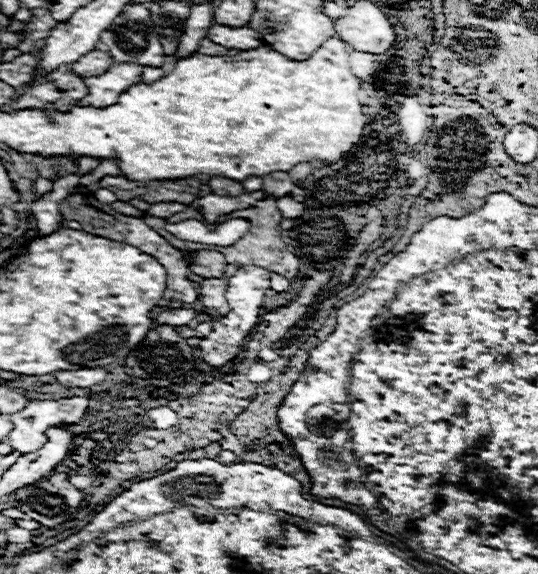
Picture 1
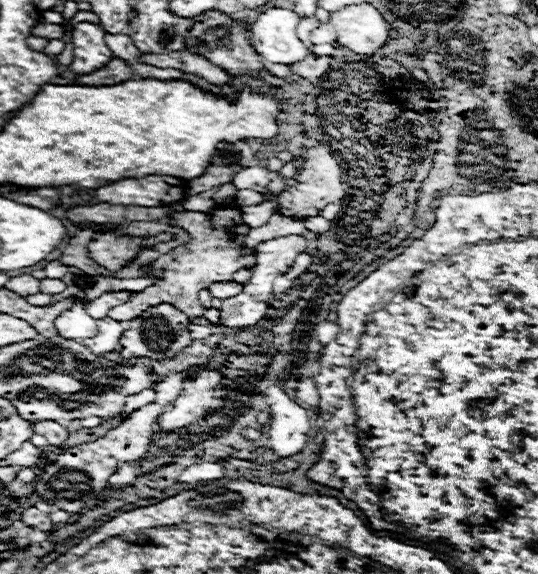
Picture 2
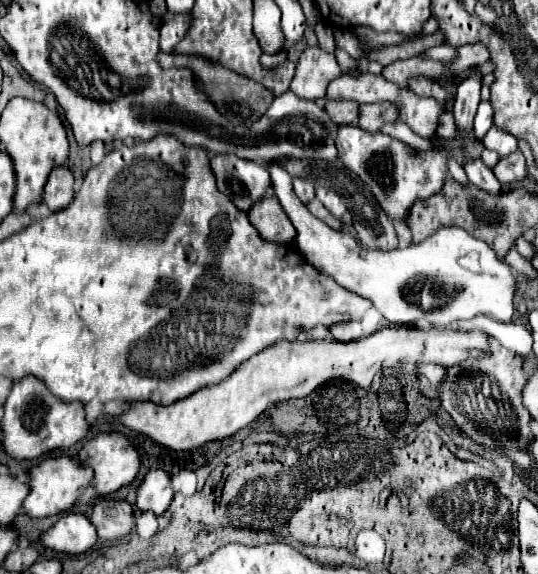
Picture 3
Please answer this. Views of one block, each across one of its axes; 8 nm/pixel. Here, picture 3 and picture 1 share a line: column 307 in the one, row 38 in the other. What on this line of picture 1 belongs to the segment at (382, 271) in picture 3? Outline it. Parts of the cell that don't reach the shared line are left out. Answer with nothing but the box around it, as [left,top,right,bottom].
[208,24,262,50]

